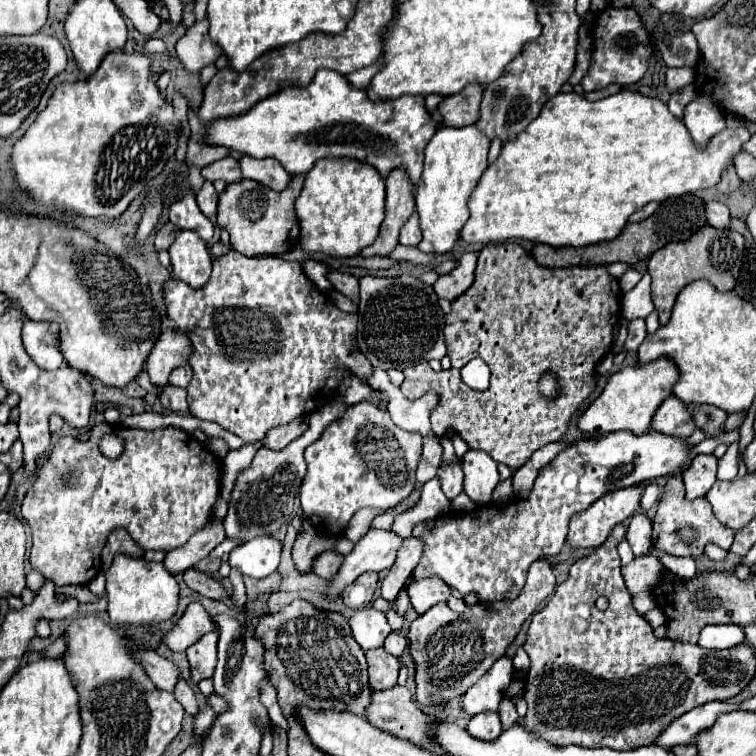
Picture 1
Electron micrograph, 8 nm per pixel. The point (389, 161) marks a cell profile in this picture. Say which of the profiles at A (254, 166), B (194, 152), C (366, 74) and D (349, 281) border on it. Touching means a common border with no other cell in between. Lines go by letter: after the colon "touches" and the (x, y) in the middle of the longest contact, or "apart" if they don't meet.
A: touches (270, 157)
B: touches (213, 143)
C: touches (352, 85)
D: apart

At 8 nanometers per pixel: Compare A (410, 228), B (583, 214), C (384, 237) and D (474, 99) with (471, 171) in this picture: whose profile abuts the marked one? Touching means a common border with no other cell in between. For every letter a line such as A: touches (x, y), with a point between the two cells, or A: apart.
A: touches (420, 227)
B: touches (468, 202)
C: touches (414, 199)
D: touches (456, 127)

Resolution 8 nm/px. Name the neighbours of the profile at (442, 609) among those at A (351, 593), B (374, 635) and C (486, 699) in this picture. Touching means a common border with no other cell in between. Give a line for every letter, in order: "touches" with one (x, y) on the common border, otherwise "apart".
A: apart
B: apart
C: touches (481, 677)

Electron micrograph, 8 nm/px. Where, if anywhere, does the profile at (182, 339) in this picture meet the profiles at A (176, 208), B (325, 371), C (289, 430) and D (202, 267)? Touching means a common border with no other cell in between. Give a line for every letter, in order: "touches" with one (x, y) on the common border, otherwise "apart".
A: apart
B: touches (189, 340)
C: apart
D: apart

